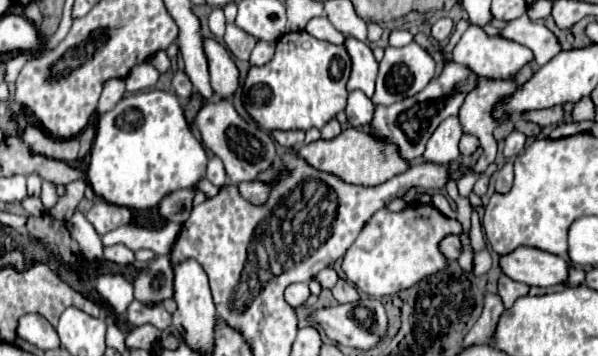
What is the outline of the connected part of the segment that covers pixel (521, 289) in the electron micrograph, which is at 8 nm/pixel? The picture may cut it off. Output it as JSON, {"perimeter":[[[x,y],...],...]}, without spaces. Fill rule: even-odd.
{"perimeter":[[[502,275],[500,281],[498,281],[498,295],[502,297],[502,303],[504,303],[506,309],[510,309],[518,297],[528,295],[528,289],[530,289],[528,285],[518,283],[518,281],[512,281],[506,275]]]}

